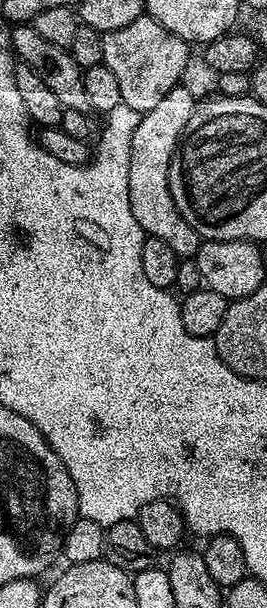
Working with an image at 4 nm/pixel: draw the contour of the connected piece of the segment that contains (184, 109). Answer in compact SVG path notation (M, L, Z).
M181 84L170 88L158 105L141 114L130 148L130 212L134 212L134 220L138 220L147 237L163 240L169 248L174 248L181 260L191 259L202 241L200 233L190 228L182 212L178 212L168 183L168 170L176 155L176 145L198 105L198 98L186 86Z

